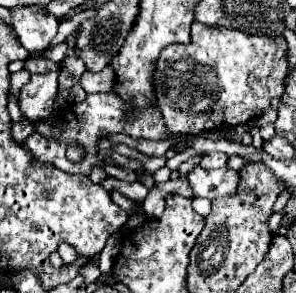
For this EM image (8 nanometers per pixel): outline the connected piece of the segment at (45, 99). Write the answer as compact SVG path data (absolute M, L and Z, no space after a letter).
M61 61L57 71L31 75L31 81L21 89L21 97L19 97L19 107L21 107L23 117L33 119L33 121L49 119L53 111L53 99L57 95L59 73L63 71L63 67L65 63Z

